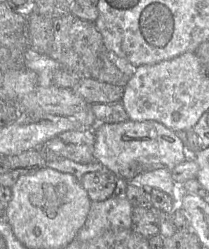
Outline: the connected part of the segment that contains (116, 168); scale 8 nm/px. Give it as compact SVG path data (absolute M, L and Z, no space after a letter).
M153 120L98 123L93 130L94 160L100 162L117 178L144 189L159 189L170 196L179 194L179 185L172 178L172 170L184 162L186 156L183 142L176 132Z

